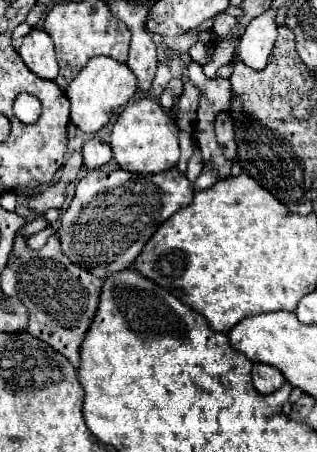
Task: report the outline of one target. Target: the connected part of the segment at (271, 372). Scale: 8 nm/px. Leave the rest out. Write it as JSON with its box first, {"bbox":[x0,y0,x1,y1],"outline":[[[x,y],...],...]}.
{"bbox":[252,362,286,394],"outline":[[[260,362],[252,366],[252,380],[260,394],[272,394],[286,382],[286,378],[280,374],[280,370],[276,370],[274,366],[268,366],[268,364],[260,364]]]}

